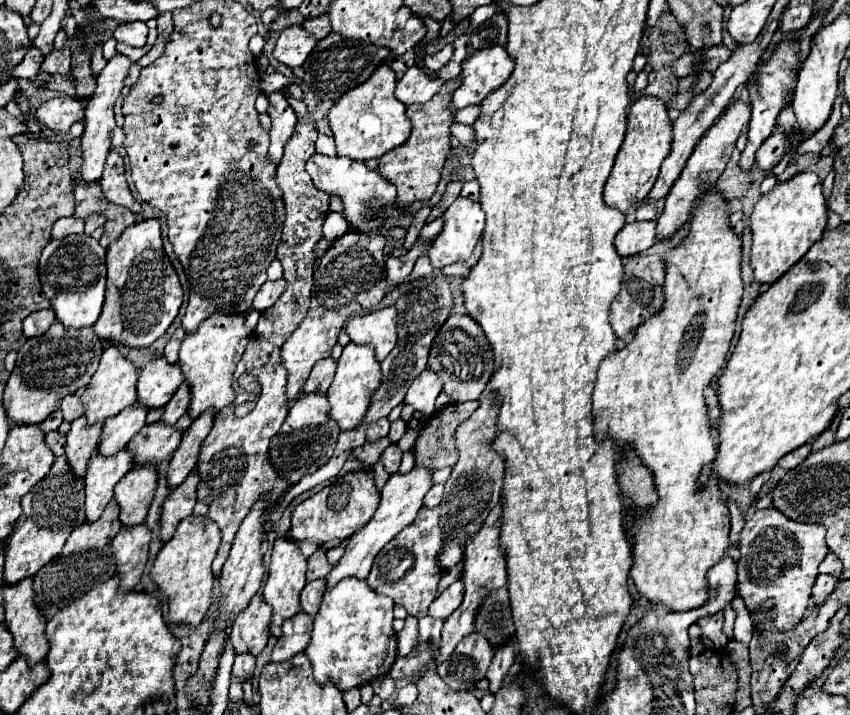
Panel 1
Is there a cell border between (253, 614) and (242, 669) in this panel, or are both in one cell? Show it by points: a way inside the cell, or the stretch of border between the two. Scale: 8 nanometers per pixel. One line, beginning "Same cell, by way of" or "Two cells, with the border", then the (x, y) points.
Two cells, with the border (236, 655), (249, 653), (253, 654), (253, 656), (256, 657)

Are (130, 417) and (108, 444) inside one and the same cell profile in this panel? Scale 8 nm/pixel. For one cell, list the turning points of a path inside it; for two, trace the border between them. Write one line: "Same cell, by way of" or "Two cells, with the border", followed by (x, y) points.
Same cell, by way of (122, 430)

